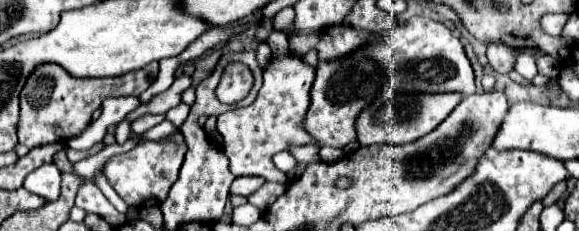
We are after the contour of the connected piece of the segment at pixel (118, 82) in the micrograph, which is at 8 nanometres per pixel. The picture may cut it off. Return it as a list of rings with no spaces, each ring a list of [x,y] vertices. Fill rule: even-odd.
[[[158,62],[144,66],[142,70],[132,70],[114,78],[72,78],[60,66],[40,66],[28,78],[20,94],[20,122],[18,140],[28,148],[66,142],[86,130],[92,122],[92,112],[100,108],[102,100],[108,96],[138,96],[142,94],[158,76]]]

